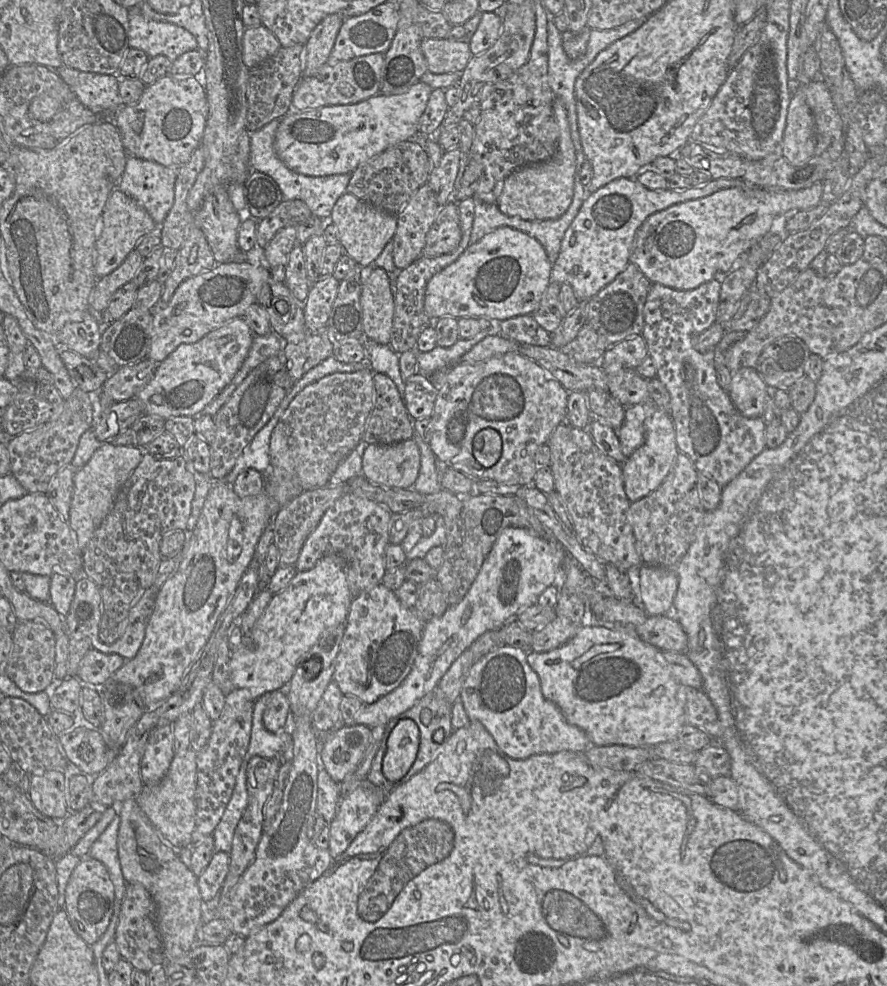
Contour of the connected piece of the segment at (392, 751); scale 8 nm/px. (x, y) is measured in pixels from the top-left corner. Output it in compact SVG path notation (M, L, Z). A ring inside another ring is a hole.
M411 719L401 720L392 730L383 759L383 775L391 782L401 780L416 760L420 732Z

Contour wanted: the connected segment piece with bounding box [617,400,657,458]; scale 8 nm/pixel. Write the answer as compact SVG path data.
M652 400L625 407L625 418L617 430L617 436L626 458L644 443L644 422L656 408Z

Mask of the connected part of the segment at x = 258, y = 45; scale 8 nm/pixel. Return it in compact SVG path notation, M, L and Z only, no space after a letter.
M262 24L245 28L243 62L250 69L274 55L281 47L275 35Z

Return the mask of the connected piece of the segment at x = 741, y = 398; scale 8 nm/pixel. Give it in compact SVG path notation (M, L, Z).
M745 368L733 373L729 395L743 416L762 417L771 392L754 368Z

